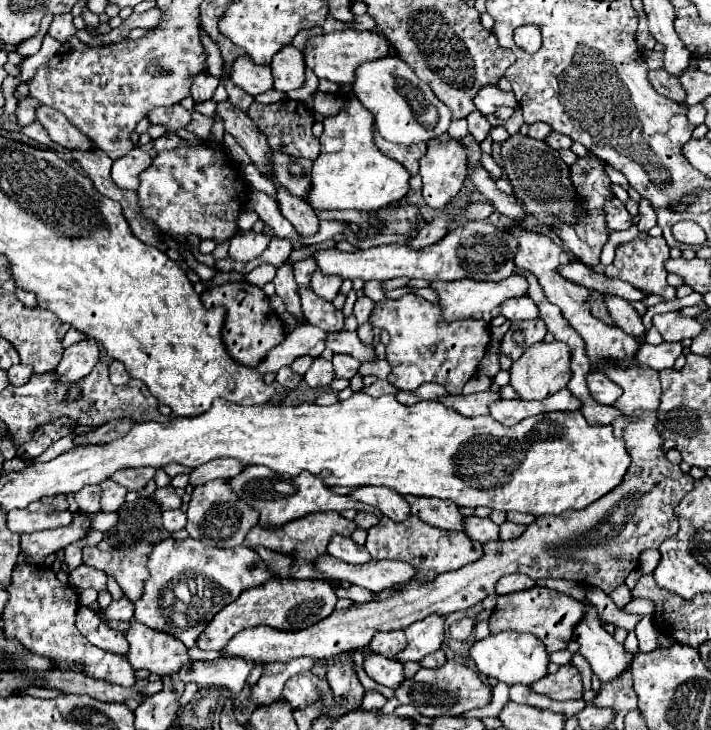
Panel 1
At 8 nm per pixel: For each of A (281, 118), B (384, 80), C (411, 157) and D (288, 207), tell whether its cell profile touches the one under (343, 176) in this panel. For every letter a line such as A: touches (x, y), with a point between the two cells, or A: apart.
A: touches (320, 150)
B: touches (365, 108)
C: touches (388, 156)
D: touches (310, 206)

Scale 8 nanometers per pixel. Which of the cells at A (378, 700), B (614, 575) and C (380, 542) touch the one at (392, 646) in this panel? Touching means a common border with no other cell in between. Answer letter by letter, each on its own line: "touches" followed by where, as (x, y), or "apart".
A: apart
B: touches (382, 632)
C: apart

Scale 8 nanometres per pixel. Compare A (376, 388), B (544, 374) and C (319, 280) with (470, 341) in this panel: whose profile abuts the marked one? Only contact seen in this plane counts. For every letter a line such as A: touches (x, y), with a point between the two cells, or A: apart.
A: touches (392, 384)
B: apart
C: apart

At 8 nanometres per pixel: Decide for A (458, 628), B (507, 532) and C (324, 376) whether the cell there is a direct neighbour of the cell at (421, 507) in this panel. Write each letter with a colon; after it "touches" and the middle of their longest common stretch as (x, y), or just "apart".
A: apart
B: apart
C: apart

